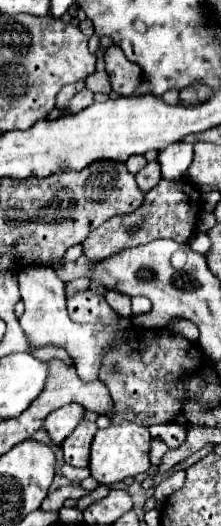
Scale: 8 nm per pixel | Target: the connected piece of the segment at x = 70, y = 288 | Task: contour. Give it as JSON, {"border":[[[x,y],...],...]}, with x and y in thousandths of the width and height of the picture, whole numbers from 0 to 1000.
{"border":[[[362,527],[353,530],[326,532],[294,544],[299,565],[317,565],[344,555],[371,555],[398,548],[398,527]]]}

